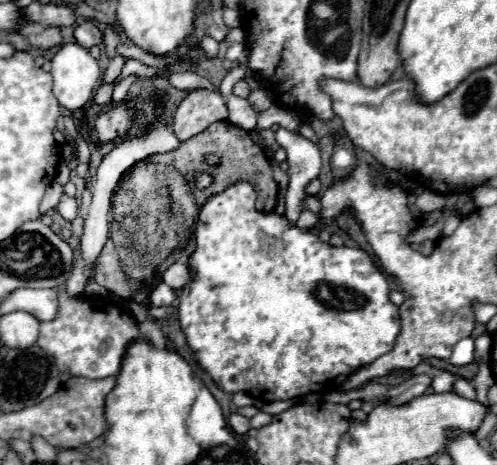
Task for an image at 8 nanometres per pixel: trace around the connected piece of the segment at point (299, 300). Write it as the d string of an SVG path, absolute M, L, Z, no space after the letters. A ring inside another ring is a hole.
M234 183L232 187L228 187L228 191L222 191L220 195L214 195L212 199L208 199L204 203L204 207L200 209L198 215L198 225L196 225L196 251L192 253L188 265L190 269L194 269L192 279L188 283L188 287L184 289L184 293L180 295L180 303L178 303L178 321L180 327L184 331L186 343L190 345L190 349L196 353L196 359L200 363L202 369L206 369L212 379L216 381L216 385L226 391L226 393L236 393L236 391L244 391L250 393L252 397L270 403L276 399L294 399L294 397L304 397L308 393L332 393L338 391L342 381L352 375L356 369L360 369L360 365L370 365L376 357L392 351L400 331L402 331L402 323L400 323L400 313L398 307L388 299L388 281L384 277L384 273L380 271L380 265L376 263L376 259L366 253L360 247L334 247L330 243L322 243L314 233L298 229L296 225L292 227L284 215L278 213L260 213L256 211L256 193L254 187L250 183Z

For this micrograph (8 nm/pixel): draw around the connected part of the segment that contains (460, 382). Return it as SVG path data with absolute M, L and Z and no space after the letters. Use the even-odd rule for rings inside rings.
M456 377L456 381L454 381L454 391L456 391L458 395L462 395L462 397L476 399L474 387L472 387L472 385L470 385L470 381L468 381L468 379L464 379L464 377Z

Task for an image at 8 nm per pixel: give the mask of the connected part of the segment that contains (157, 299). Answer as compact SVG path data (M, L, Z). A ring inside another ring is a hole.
M160 283L152 293L150 293L150 303L154 307L160 305L172 305L176 301L176 291L172 287L168 287L166 283Z

